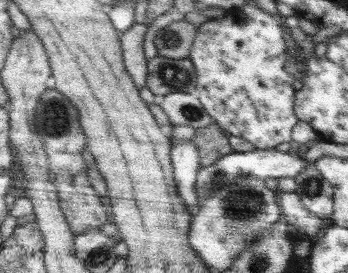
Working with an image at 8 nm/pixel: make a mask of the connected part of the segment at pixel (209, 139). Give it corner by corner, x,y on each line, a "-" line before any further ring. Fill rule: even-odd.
217,124
198,128
192,141
197,146
201,167
211,166
221,156
231,154
234,151
228,141
228,136
223,133
222,128

